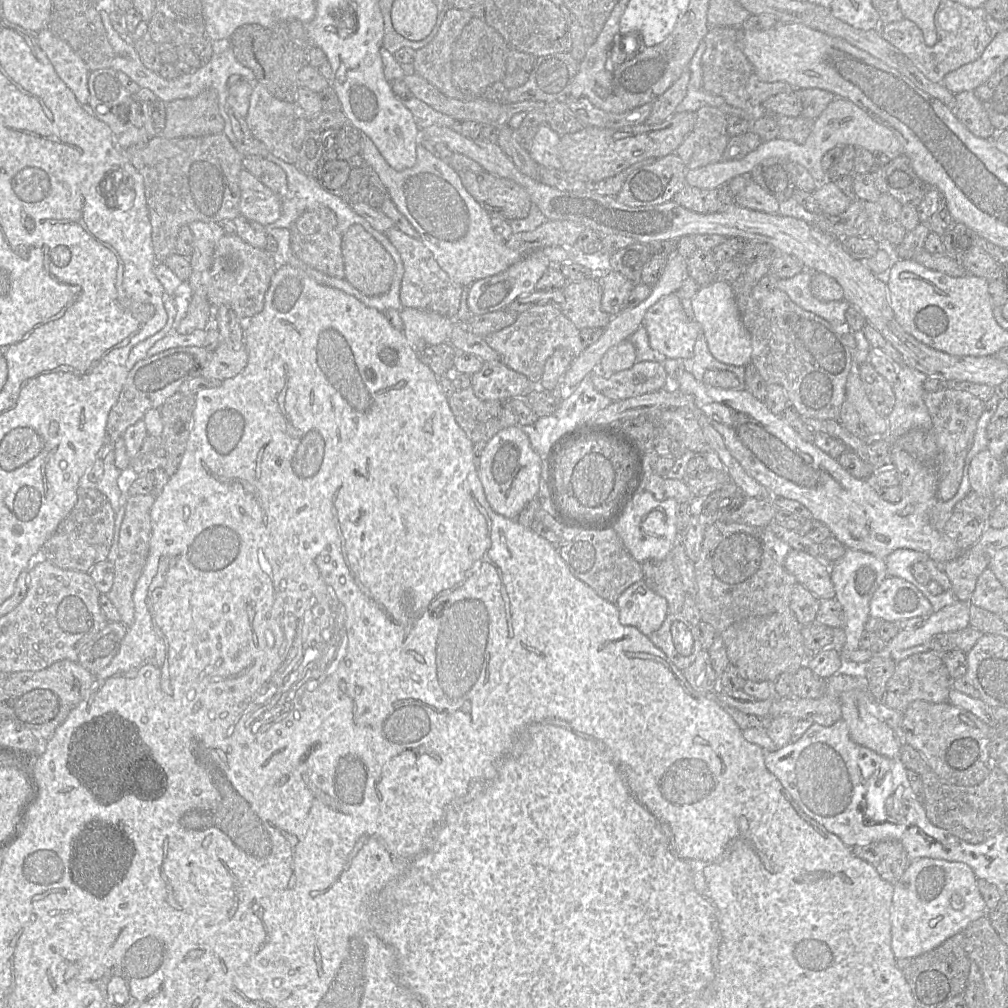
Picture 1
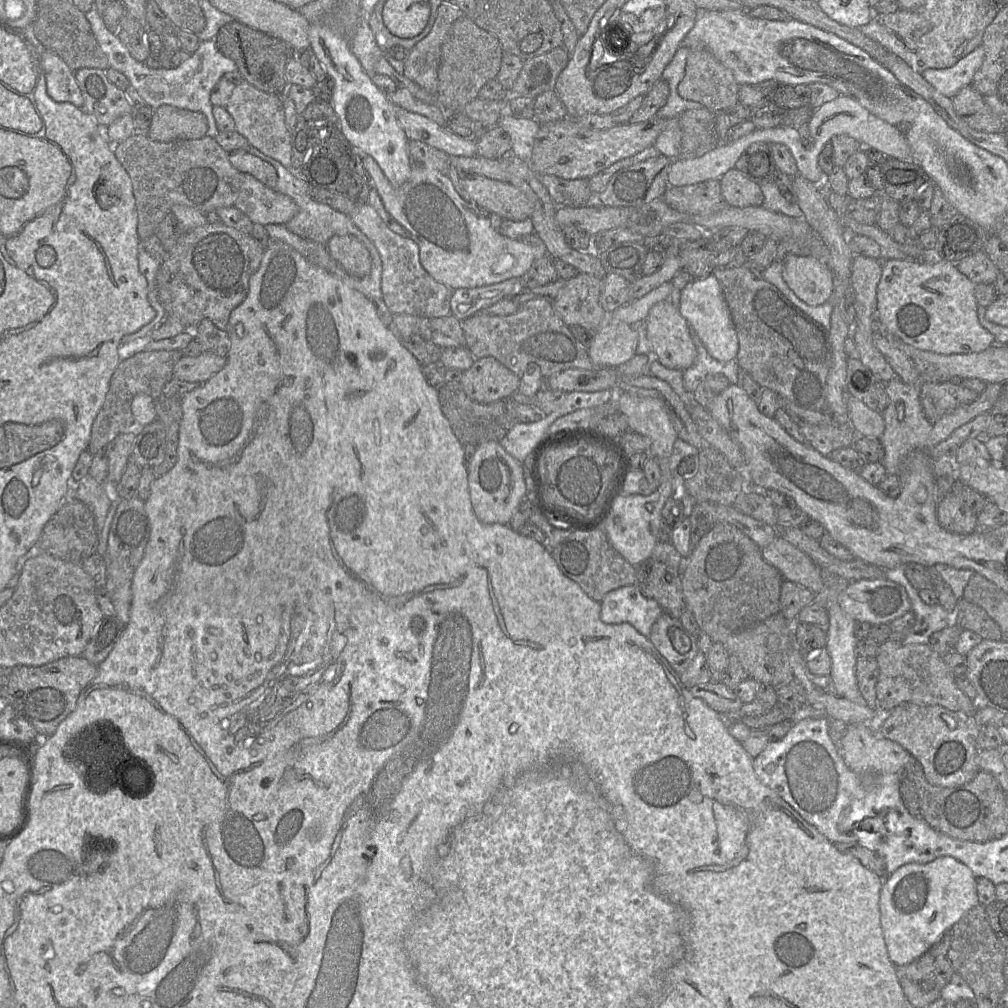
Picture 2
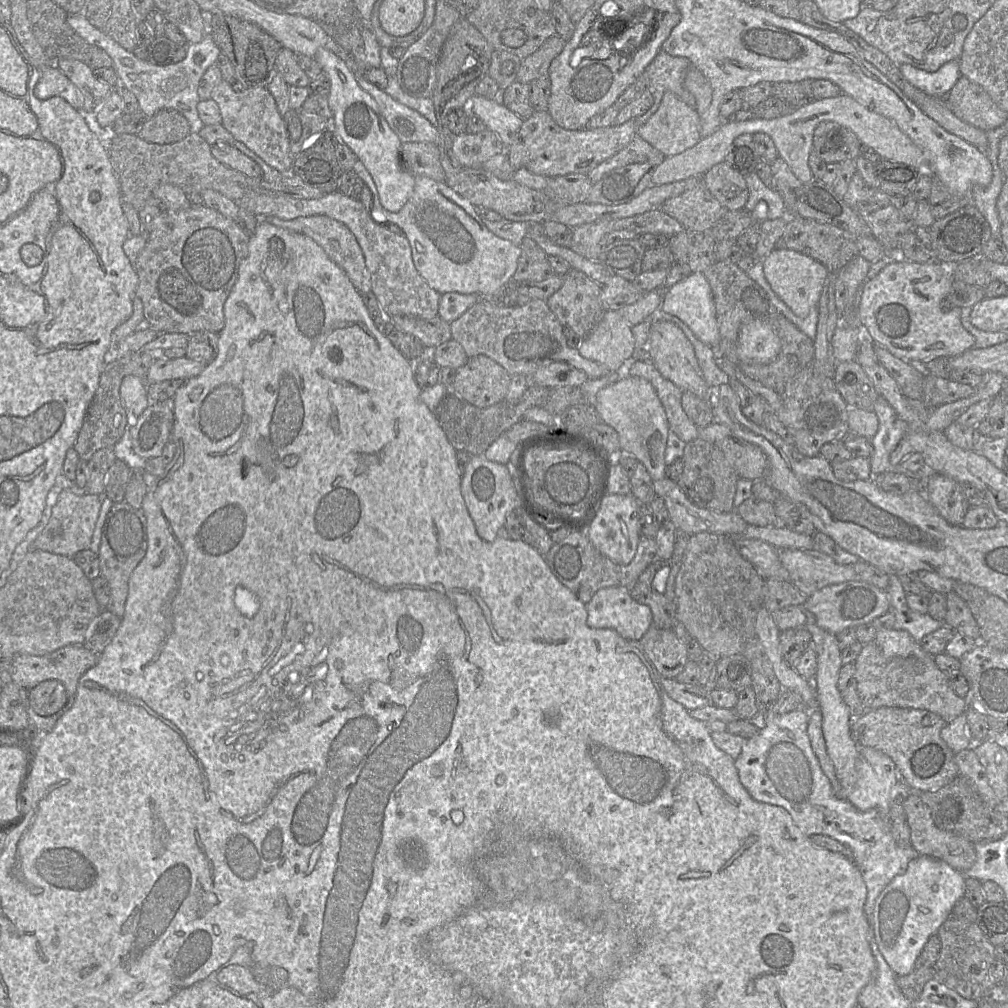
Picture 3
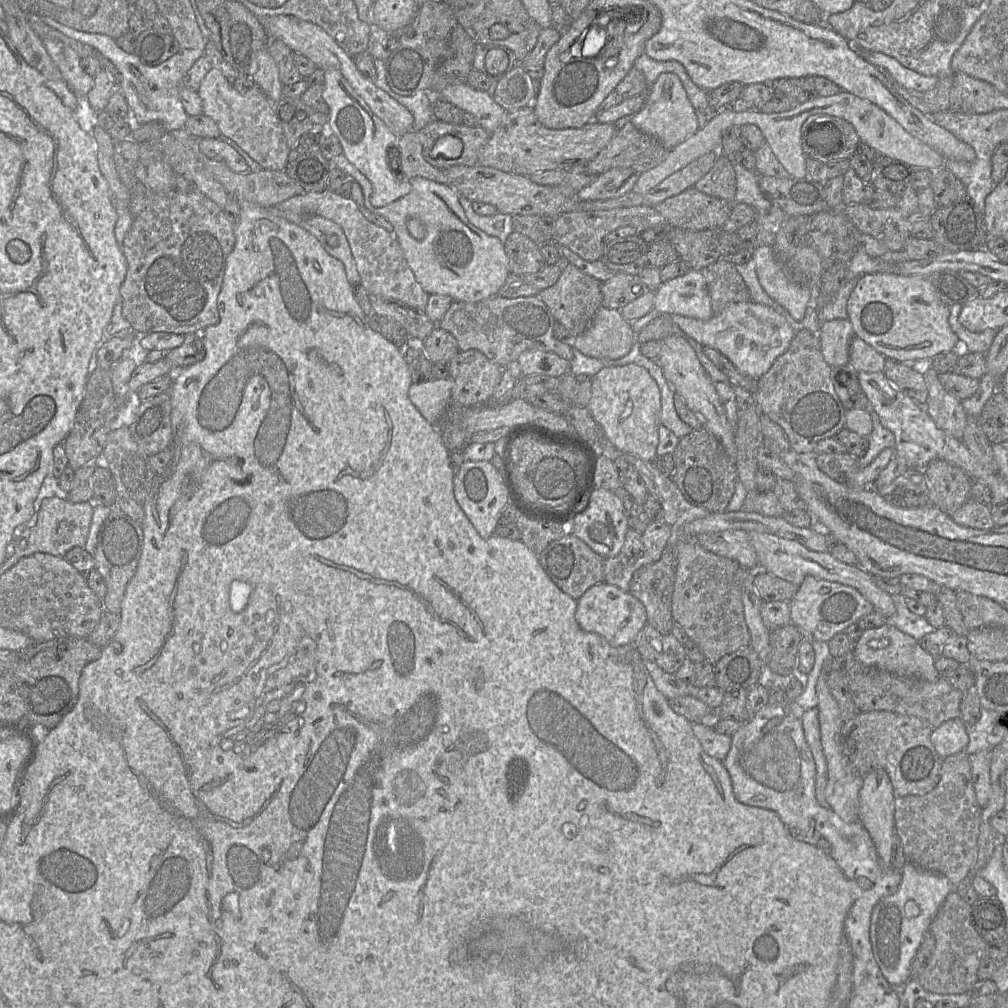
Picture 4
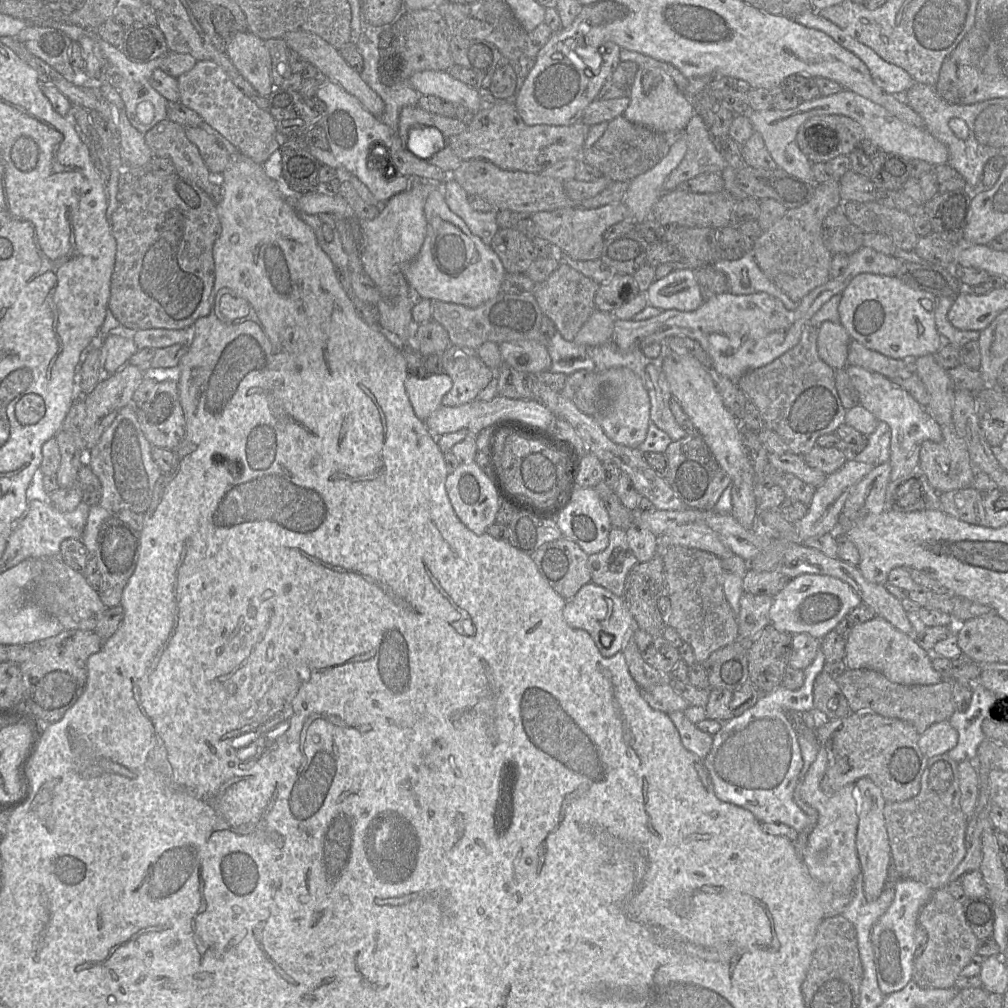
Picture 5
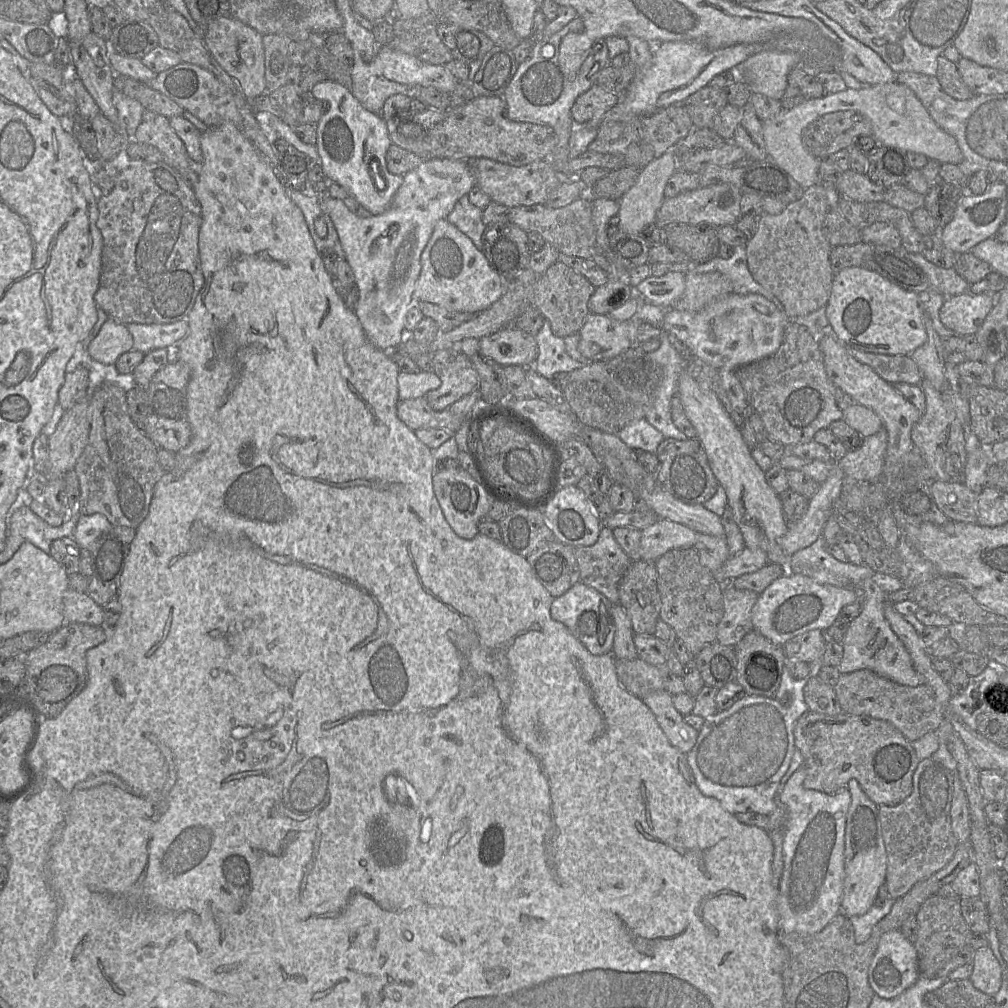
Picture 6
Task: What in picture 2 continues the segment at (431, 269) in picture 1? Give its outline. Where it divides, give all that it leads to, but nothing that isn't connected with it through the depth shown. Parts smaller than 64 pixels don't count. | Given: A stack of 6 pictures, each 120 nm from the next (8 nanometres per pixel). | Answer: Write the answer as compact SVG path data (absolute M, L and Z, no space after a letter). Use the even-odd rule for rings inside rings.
M357 203L348 215L356 227L373 243L382 262L382 300L393 315L405 314L428 319L451 315L450 301L454 290L435 281L422 267L419 247L411 238L391 231L373 207Z

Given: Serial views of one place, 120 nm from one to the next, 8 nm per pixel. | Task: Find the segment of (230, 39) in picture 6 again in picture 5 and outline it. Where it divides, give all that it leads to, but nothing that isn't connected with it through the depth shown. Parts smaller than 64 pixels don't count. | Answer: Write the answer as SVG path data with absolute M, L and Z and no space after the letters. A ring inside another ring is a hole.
M249 31L237 33L228 43L225 53L262 97L272 93L275 87L271 79L271 57L264 40Z

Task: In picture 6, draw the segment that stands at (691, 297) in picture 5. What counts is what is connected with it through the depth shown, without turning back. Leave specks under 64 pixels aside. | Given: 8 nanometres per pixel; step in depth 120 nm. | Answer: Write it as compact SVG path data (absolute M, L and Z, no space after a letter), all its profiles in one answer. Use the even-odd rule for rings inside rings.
M670 272L660 277L650 275L635 287L648 302L666 309L681 297L685 289L685 273Z

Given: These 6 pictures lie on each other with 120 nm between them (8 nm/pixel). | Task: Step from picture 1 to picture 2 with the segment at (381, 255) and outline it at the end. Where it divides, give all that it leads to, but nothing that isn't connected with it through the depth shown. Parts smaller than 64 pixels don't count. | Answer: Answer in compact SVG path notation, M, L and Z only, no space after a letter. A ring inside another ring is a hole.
M353 235L334 236L326 244L330 256L349 275L362 278L370 273L369 251Z

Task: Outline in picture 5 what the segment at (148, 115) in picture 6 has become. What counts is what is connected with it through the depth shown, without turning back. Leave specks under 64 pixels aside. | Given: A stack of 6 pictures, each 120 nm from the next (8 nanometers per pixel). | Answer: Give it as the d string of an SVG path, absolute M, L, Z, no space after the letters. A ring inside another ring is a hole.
M165 119L148 130L144 139L154 155L173 163L176 173L201 187L214 201L221 199L220 175L210 172L197 146L187 138L185 127Z

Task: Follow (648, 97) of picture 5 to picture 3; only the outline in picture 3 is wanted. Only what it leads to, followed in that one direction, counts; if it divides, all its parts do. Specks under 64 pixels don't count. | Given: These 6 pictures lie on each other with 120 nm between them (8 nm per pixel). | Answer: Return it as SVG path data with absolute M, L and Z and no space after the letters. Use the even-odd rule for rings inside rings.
M667 91L657 111L638 127L637 134L669 157L682 153L700 141L701 119L695 108Z

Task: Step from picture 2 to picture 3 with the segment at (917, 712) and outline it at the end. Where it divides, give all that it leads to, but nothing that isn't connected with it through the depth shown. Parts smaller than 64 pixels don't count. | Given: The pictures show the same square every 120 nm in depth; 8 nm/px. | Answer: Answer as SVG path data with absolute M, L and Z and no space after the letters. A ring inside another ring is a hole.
M881 707L867 710L851 723L851 735L858 746L871 747L887 754L895 763L899 778L910 788L919 791L935 791L948 785L959 776L954 760L955 753L941 738L941 730L947 723L937 714L922 709Z

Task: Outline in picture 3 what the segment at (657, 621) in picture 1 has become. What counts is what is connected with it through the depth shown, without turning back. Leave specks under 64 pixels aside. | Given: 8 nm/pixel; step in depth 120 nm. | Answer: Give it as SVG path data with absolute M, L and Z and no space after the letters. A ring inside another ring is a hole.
M621 585L598 590L585 604L590 628L613 630L628 641L640 641L652 625L652 612L647 605L637 602L630 591Z

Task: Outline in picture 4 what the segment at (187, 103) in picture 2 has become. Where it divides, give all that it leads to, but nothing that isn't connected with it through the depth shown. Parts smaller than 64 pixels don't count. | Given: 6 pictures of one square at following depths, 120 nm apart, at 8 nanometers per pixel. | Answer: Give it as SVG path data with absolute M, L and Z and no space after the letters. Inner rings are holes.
M43 17L42 19L47 25L66 36L92 46L115 65L121 77L117 89L124 94L135 125L159 121L165 126L167 131L183 129L185 127L189 115L181 103L179 92L184 86L184 76L192 65L205 54L205 48L181 49L163 63L157 66L148 66L142 63L137 55L122 50L117 45L115 39L108 35L78 31L50 17Z

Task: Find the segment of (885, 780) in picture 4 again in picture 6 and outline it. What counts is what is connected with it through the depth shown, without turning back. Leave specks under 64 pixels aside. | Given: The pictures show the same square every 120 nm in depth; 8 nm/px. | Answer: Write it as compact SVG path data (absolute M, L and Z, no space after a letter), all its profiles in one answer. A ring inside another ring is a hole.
M849 780L846 788L851 794L851 803L846 814L845 878L840 914L852 917L863 915L872 907L880 886L885 883L887 853L878 815L879 806L864 793L857 780Z

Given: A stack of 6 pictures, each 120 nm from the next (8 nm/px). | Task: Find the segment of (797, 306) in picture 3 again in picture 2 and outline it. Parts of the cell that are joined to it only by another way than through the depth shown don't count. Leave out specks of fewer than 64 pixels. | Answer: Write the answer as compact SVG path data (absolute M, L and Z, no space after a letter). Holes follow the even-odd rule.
M788 256L783 261L783 278L796 296L810 306L820 306L832 299L833 273L813 256Z

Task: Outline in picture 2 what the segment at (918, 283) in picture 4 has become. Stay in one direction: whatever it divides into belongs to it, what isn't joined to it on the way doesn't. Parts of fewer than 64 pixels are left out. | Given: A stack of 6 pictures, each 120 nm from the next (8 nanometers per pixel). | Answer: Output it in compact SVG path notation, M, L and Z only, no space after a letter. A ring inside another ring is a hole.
M885 259L877 286L876 320L905 343L938 354L971 354L984 351L995 343L995 337L979 322L976 284L962 274L957 265L947 261L919 263Z

